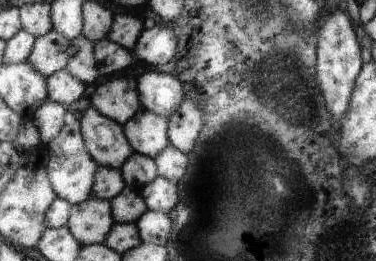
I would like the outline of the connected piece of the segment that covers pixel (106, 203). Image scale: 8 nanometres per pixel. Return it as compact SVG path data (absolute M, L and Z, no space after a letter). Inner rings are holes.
M92 194L87 200L71 206L66 226L80 244L92 245L105 243L114 224L110 200Z

